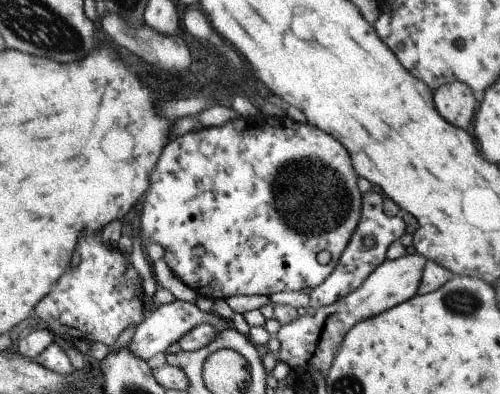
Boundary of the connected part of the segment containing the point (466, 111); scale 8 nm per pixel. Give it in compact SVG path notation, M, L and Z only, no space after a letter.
M453 81L433 92L433 102L437 114L455 128L469 128L476 111L473 91L463 82Z

